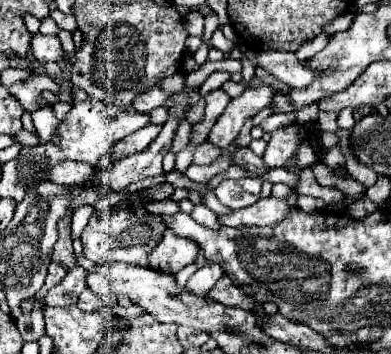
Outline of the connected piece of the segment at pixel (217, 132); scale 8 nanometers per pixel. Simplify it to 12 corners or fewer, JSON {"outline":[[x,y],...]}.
{"outline":[[270,84],[232,98],[208,134],[226,148],[274,98]]}

